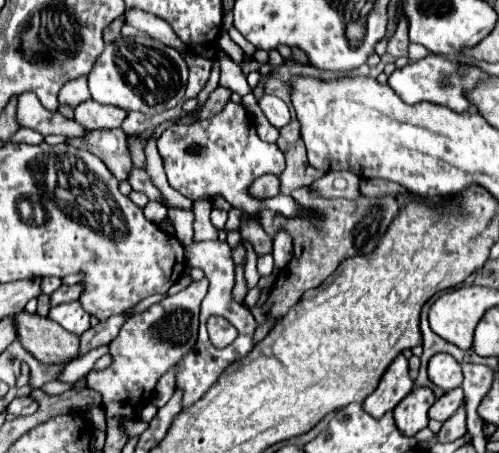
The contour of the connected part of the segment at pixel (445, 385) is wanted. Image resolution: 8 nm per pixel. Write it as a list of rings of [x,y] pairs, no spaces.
[[[434,354],[428,362],[428,378],[432,384],[448,392],[462,384],[462,370],[450,354]]]

